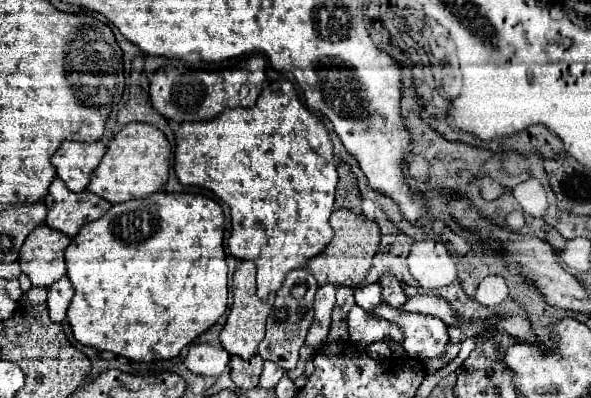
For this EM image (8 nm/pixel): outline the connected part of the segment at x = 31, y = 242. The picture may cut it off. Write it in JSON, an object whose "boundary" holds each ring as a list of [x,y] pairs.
{"boundary":[[[42,224],[28,234],[18,264],[22,272],[30,278],[32,286],[48,288],[66,274],[64,250],[68,248],[70,238],[50,226]]]}

